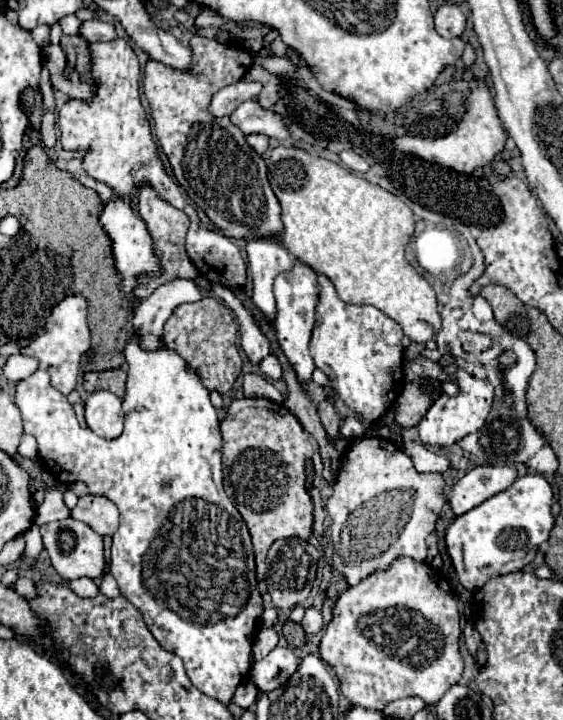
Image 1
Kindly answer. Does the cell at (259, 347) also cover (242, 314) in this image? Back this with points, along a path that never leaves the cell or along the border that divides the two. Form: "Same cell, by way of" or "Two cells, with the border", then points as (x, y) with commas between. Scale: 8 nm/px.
Same cell, by way of (251, 332)

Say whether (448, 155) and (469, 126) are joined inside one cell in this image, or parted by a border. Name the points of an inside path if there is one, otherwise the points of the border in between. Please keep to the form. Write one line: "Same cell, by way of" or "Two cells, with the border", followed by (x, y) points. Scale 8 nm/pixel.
Same cell, by way of (465, 142)

